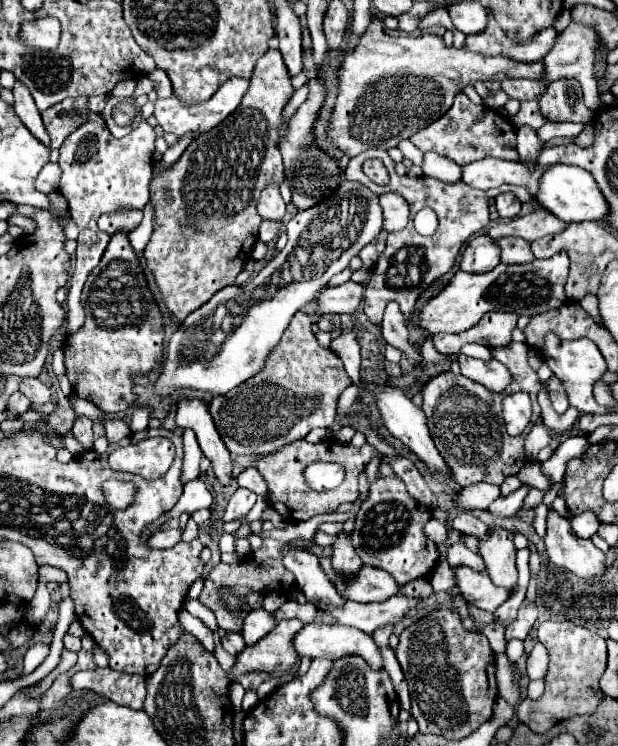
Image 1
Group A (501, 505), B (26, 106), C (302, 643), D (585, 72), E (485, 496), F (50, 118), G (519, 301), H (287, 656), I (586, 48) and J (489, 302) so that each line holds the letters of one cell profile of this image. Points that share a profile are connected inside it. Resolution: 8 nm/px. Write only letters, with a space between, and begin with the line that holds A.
A
B
C
D I
E
F
G J
H

